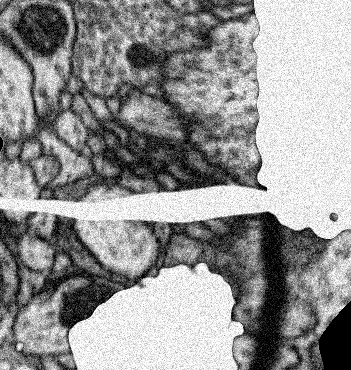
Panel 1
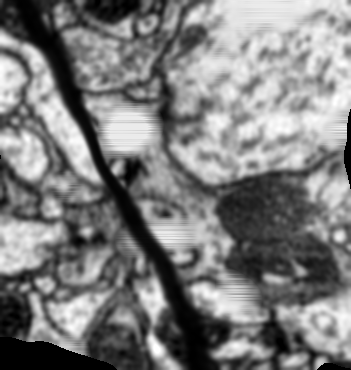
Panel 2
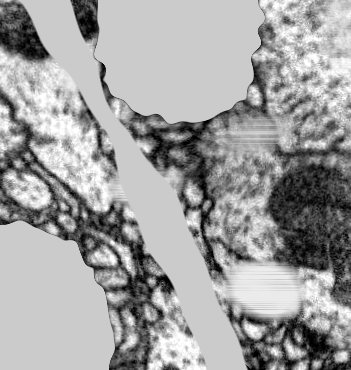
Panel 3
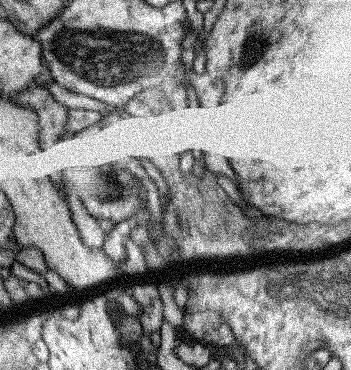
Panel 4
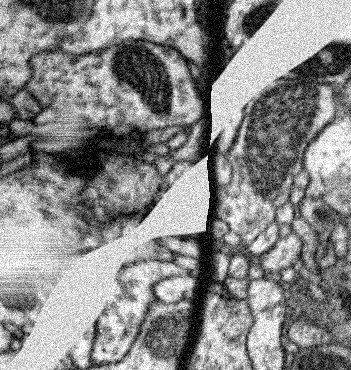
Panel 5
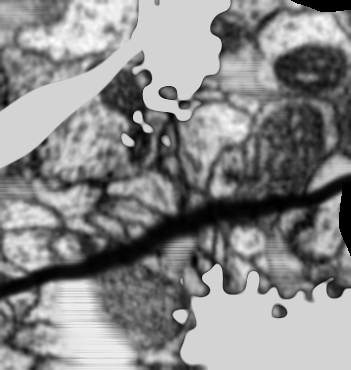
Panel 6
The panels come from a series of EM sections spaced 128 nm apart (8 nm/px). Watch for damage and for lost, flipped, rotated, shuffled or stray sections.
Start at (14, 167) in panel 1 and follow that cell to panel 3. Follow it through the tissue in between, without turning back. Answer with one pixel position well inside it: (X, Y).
(26, 189)

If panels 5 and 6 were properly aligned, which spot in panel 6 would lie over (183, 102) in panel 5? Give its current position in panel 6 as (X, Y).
(159, 123)

